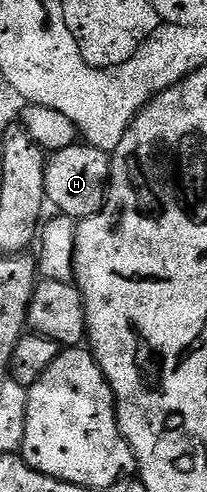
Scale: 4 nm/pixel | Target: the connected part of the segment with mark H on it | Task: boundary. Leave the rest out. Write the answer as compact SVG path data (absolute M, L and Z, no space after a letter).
M77 145L61 151L51 152L46 159L46 193L45 200L56 206L55 210L71 219L89 219L94 213L103 209L108 197L108 181L112 178L112 161L109 152Z

